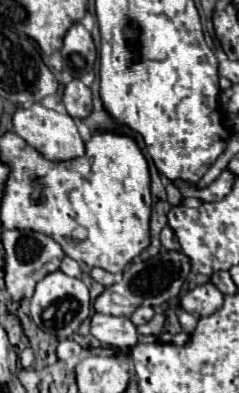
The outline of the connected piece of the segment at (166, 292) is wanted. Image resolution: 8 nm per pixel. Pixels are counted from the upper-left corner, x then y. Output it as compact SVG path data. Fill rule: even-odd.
M160 249L160 253L148 261L136 261L132 263L118 283L112 287L106 287L102 295L94 301L96 313L104 315L132 315L140 305L152 305L158 307L174 297L180 295L184 283L190 279L192 267L190 259L182 251L166 251Z

